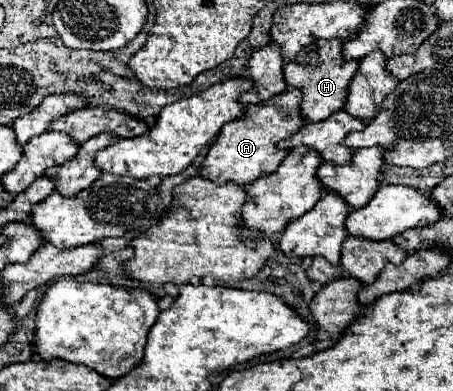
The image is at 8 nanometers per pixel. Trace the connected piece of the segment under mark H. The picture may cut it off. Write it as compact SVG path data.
M321 39L319 43L319 65L315 69L311 69L305 63L287 63L283 67L283 79L287 83L287 87L299 89L303 93L303 101L301 101L301 115L305 115L305 121L323 121L329 115L333 115L335 111L343 109L345 99L347 99L347 87L349 81L353 79L359 63L357 61L345 61L341 57L341 47L343 43L339 39Z

